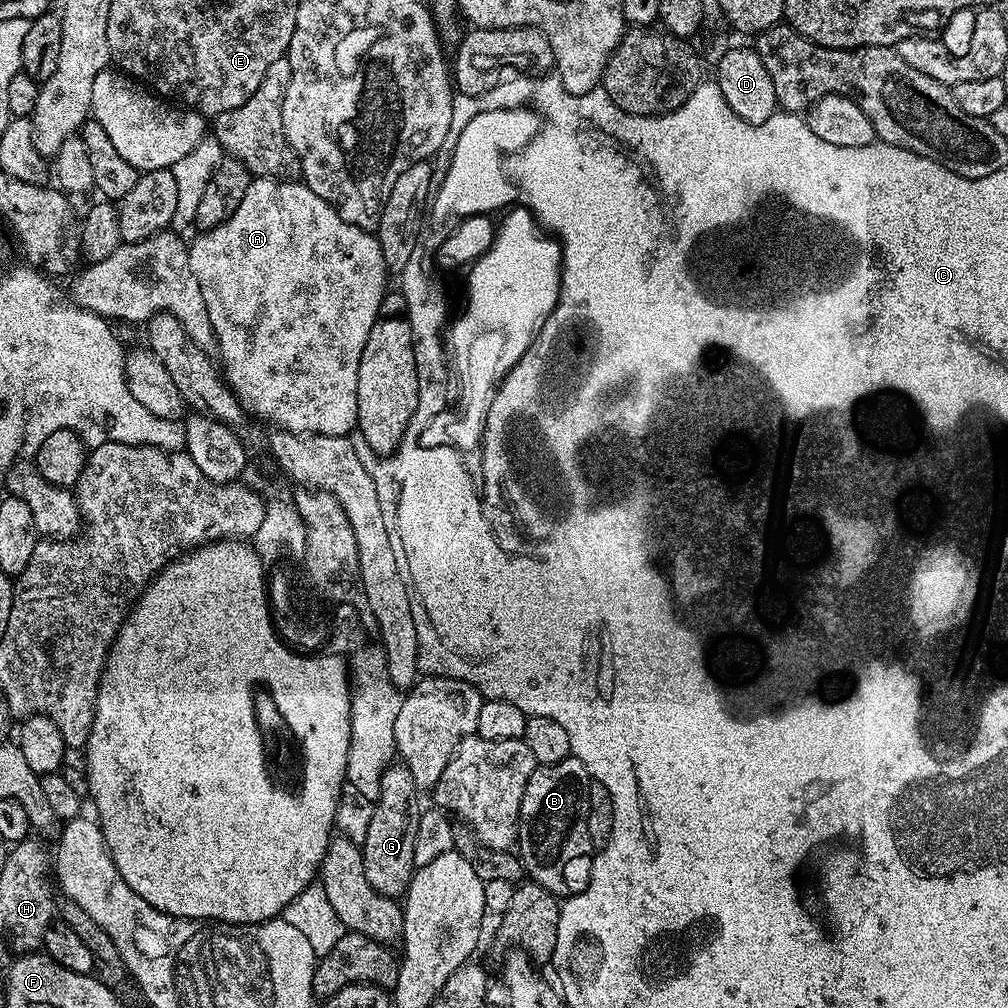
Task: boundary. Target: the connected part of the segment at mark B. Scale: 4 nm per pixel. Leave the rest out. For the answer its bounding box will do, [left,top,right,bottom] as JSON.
[516,756,594,898]

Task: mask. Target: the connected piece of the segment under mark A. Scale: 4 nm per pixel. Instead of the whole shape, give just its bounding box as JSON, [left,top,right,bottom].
[188,178,390,436]

